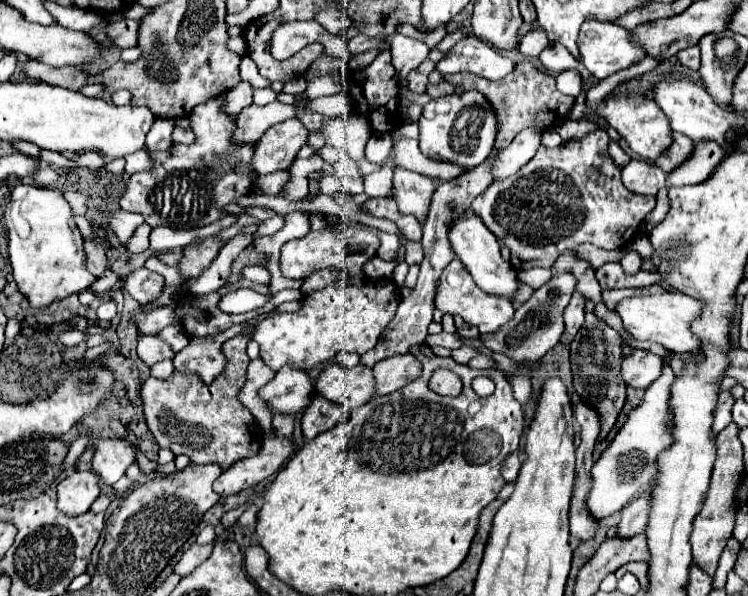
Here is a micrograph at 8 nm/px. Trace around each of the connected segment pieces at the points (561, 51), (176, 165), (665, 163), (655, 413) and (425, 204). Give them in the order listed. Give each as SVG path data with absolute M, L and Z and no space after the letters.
M550 44L548 48L544 48L540 52L538 60L540 60L540 64L546 72L554 72L554 74L560 74L560 72L568 69L579 69L584 86L591 76L588 70L581 63L574 60L574 56L560 44Z
M226 92L214 96L206 104L200 104L190 114L190 128L196 140L190 146L170 146L164 152L150 152L156 166L152 172L134 174L126 180L126 188L120 198L120 206L126 212L144 214L150 226L172 226L174 230L198 228L212 224L222 216L222 206L234 198L248 194L250 188L250 158L252 146L234 146L230 134L234 122L222 112Z
M674 132L672 146L654 164L658 168L662 168L666 174L670 174L670 172L674 172L674 168L678 168L678 164L684 164L686 162L686 156L690 156L690 152L694 152L694 142L688 136L682 136L682 134Z
M670 366L662 368L662 376L646 390L644 400L628 414L628 420L622 424L614 440L600 454L592 466L592 492L588 496L588 510L594 520L602 520L620 512L628 506L642 488L650 486L650 476L654 476L654 456L662 448L670 448L670 384L674 374Z
M396 168L394 170L394 200L402 214L412 214L420 224L426 222L434 182L422 174Z

